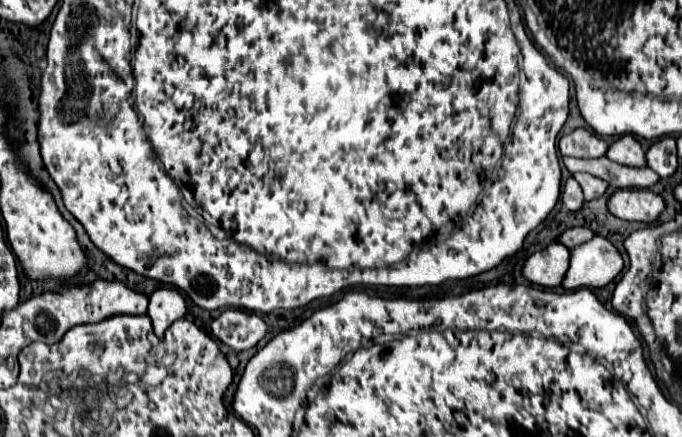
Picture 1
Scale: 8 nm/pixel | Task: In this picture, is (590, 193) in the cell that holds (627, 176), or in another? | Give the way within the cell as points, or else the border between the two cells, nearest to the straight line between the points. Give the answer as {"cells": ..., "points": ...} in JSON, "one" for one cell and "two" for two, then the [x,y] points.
{"cells":"two","points":[[572,174],[578,172],[590,173],[595,177],[599,177],[599,179],[603,179],[603,181],[606,181],[610,186]]}

